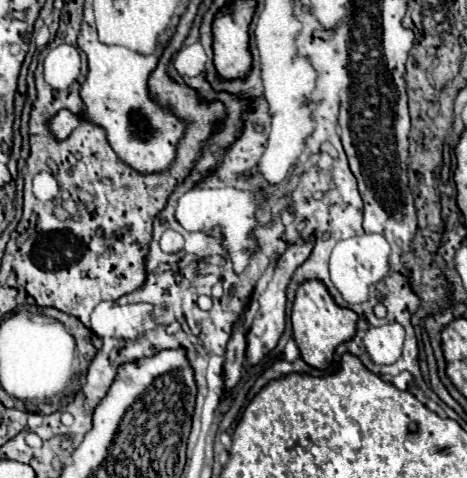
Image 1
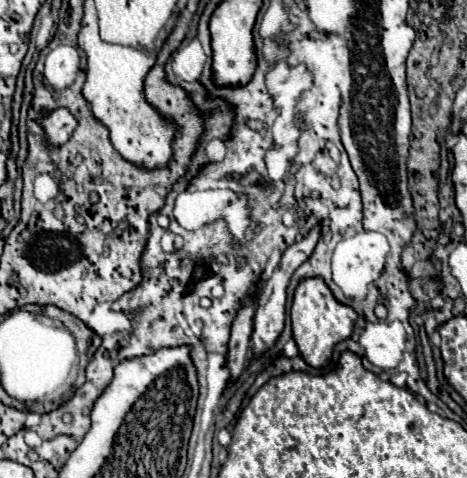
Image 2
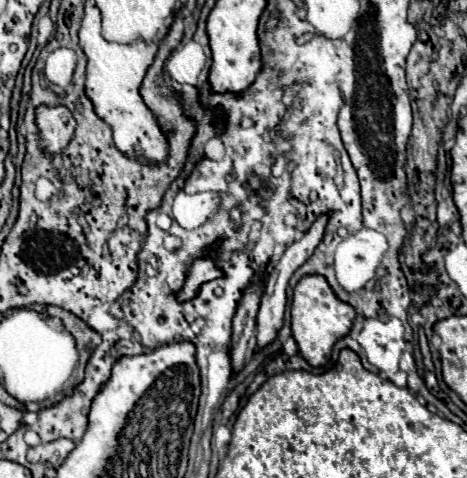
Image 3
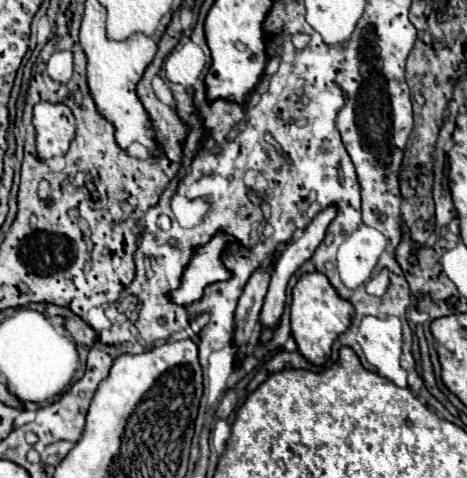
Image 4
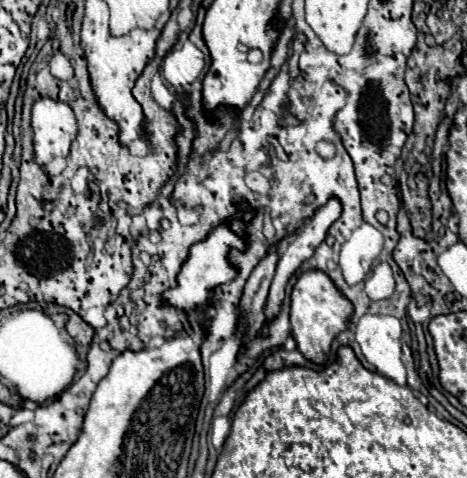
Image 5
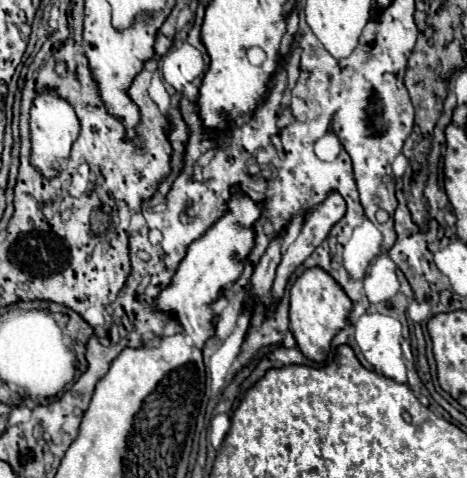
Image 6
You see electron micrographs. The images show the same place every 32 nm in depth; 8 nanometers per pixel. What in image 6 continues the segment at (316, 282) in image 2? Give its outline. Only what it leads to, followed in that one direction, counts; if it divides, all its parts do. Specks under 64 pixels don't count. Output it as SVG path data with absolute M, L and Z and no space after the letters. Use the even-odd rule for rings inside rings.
M320 266L304 270L290 290L290 332L296 338L300 352L314 362L324 362L330 350L330 340L338 330L344 328L352 302L342 286Z

